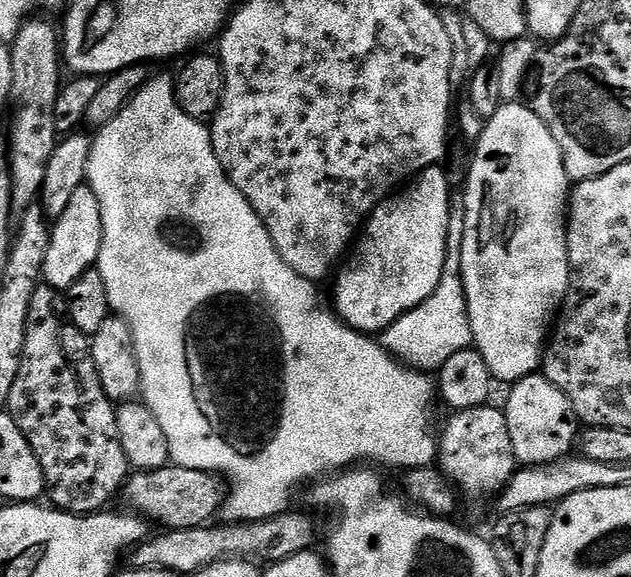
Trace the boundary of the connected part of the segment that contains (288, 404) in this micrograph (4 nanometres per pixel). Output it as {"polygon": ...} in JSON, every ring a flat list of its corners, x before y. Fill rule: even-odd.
{"polygon":[[155,75,137,94,130,97,130,102,123,108,122,113,112,118,112,122,105,124,93,137,86,179,100,202,102,219,102,249,98,255,96,270,106,282,111,313,126,320,134,334,134,349,142,379,141,399,146,407,152,410,152,414,156,414,156,422,160,422,160,427,164,429,171,461,177,467,224,474,229,481,224,505,227,521,249,522,279,516,293,505,290,503,301,484,309,485,319,478,349,470,363,462,381,466,383,469,409,470,428,468,437,461,440,440,436,432,430,429,434,424,434,412,430,407,434,400,436,404,436,384,422,372,437,373,438,369,444,366,444,362,452,358,452,354,471,347,474,339,470,325,470,305,466,302,466,290,462,281,462,249,457,243,447,243,446,265,440,286,436,286,433,294,420,306,413,308,383,330,380,334,382,349,374,341,377,339,348,327,327,305,326,309,322,305,322,296,318,293,319,285,296,274,296,270,292,270,292,266,288,266,288,262,280,258,264,222,256,214,256,210,252,210,248,198,244,198,244,194,240,194,240,190,232,186,220,158,216,158,209,127,203,121,184,114,184,110,178,105,174,80,171,77],[385,351,391,352,400,363,407,364,418,372,409,372]]}

